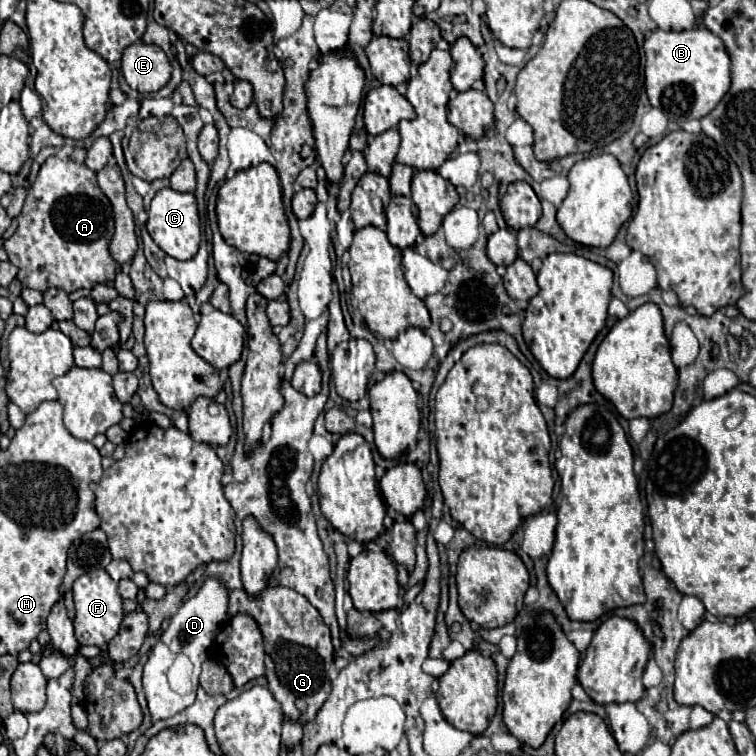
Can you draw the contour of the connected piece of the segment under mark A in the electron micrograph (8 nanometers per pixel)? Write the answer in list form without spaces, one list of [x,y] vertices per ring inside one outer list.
[[[49,157],[27,191],[17,223],[15,235],[5,241],[5,251],[9,261],[19,269],[17,279],[23,287],[41,293],[59,287],[71,293],[115,279],[117,265],[107,251],[113,235],[113,209],[109,199],[103,193],[99,195],[97,177],[85,165]]]

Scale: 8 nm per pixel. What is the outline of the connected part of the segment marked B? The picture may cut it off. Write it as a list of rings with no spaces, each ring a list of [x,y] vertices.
[[[655,29],[645,39],[645,91],[653,107],[669,113],[677,123],[685,119],[701,119],[709,111],[715,109],[715,105],[721,101],[721,97],[729,91],[731,75],[729,75],[729,55],[725,51],[723,41],[713,35],[707,29],[689,29],[689,31],[661,31]]]

